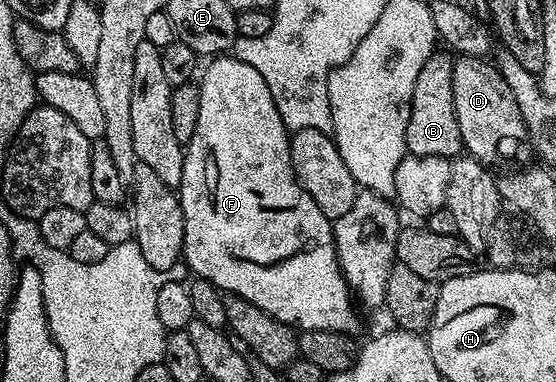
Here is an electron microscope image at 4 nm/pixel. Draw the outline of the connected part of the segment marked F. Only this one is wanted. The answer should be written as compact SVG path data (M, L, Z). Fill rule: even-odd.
M223 53L211 58L210 63L200 75L200 118L196 120L196 133L192 133L192 141L185 148L186 160L184 161L184 177L181 187L177 188L178 199L182 202L184 213L184 245L182 246L182 259L195 272L197 278L207 279L213 287L223 293L238 295L244 301L252 301L264 313L268 313L276 321L287 323L299 332L315 331L345 331L354 333L358 327L358 315L354 312L355 304L352 302L350 286L346 284L346 278L336 257L336 245L334 244L334 224L328 216L312 201L310 194L298 183L294 175L294 166L290 160L290 135L287 132L284 121L276 109L276 101L272 101L272 93L268 93L268 85L264 85L264 77L252 69L244 61L234 58L233 54Z

